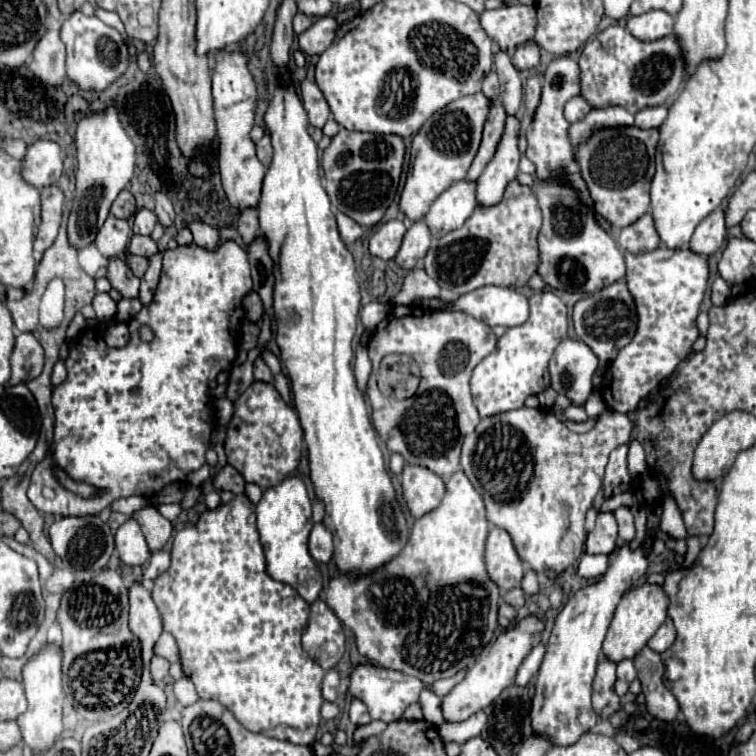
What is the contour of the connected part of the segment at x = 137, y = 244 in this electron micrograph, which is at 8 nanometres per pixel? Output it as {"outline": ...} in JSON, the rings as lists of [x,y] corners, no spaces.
{"outline":[[[133,235],[131,243],[129,243],[129,253],[133,253],[133,255],[143,255],[143,257],[151,259],[151,255],[155,255],[157,251],[159,251],[157,249],[157,243],[151,237]]]}

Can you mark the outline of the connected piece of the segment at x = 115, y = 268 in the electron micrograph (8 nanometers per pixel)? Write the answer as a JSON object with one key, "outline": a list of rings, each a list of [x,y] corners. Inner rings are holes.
{"outline":[[[111,259],[107,279],[111,285],[125,297],[135,299],[139,297],[139,279],[131,273],[131,269],[125,265],[125,259]]]}

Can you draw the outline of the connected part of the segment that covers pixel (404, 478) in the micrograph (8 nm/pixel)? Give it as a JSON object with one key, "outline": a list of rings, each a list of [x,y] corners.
{"outline":[[[405,465],[401,473],[401,485],[409,511],[415,519],[435,509],[445,493],[445,481],[421,465]]]}

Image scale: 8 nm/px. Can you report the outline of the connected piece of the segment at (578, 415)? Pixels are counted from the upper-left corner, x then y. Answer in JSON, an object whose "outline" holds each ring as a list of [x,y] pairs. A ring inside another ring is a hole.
{"outline":[[[571,405],[571,407],[567,407],[561,415],[563,415],[563,419],[573,421],[573,423],[583,423],[583,421],[587,421],[587,413],[585,413],[585,409],[583,409],[581,405]]]}

